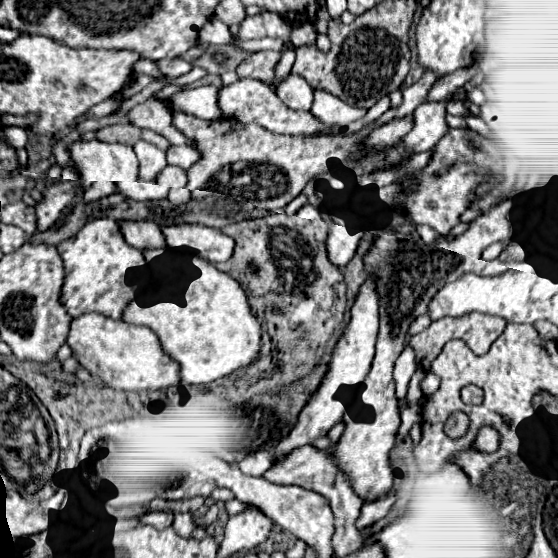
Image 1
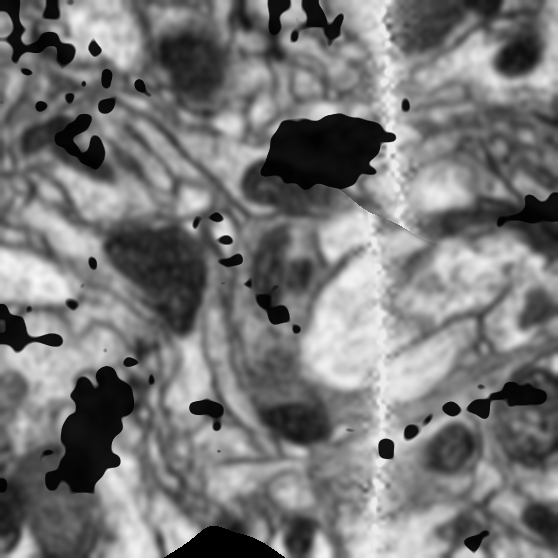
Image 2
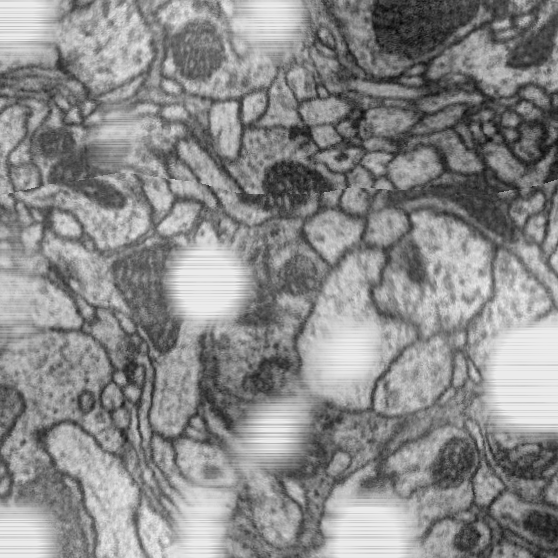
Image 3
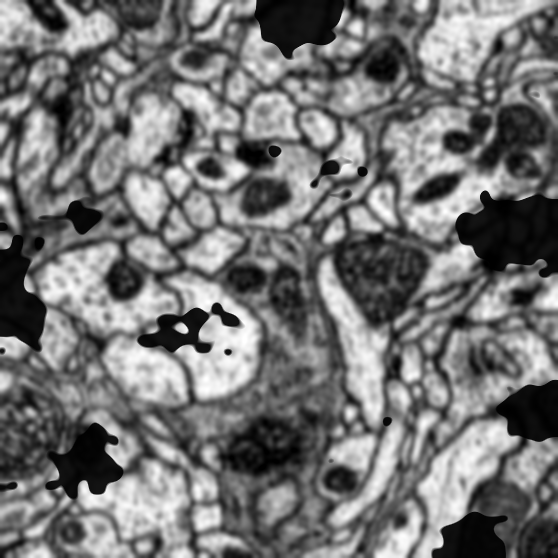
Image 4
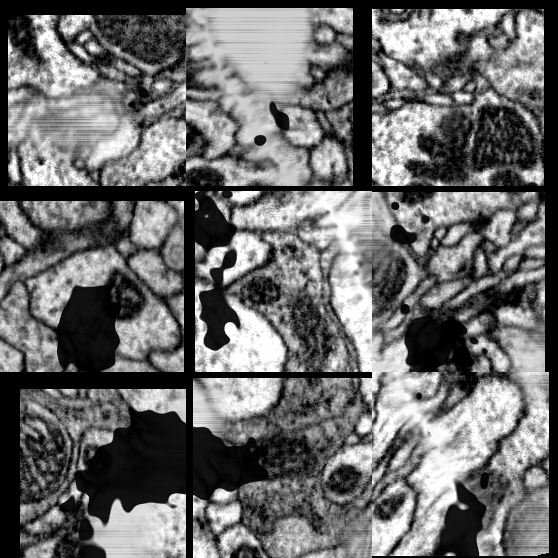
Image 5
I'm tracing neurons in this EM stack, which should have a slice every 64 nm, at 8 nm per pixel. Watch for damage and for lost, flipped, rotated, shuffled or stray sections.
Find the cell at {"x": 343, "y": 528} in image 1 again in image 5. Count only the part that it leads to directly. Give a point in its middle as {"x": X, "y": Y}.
{"x": 352, "y": 468}

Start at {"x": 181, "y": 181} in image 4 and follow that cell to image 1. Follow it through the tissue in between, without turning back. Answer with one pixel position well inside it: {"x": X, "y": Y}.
{"x": 152, "y": 162}

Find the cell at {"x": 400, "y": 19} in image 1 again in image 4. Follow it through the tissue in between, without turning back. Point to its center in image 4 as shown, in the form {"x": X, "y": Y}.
{"x": 379, "y": 76}

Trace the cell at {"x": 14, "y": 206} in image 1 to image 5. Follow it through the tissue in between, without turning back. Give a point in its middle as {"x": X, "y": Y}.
{"x": 13, "y": 252}

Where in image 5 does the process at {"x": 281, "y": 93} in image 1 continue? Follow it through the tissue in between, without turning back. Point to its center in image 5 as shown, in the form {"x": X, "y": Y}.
{"x": 301, "y": 125}

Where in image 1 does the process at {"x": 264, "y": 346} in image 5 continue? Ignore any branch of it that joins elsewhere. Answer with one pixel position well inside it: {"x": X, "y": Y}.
{"x": 199, "y": 311}

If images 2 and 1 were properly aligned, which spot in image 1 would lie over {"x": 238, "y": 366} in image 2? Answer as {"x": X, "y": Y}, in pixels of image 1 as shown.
{"x": 335, "y": 373}

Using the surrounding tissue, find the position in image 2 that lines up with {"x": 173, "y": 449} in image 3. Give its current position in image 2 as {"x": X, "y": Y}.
{"x": 185, "y": 424}

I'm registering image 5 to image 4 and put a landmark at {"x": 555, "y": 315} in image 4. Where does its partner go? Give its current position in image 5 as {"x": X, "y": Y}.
{"x": 539, "y": 315}

